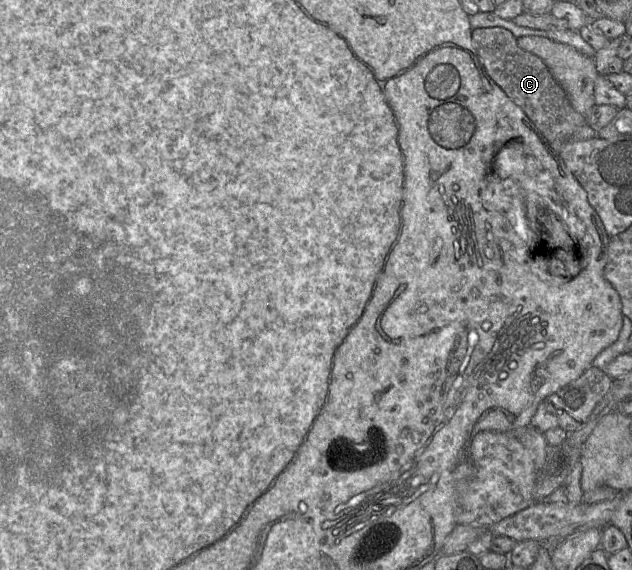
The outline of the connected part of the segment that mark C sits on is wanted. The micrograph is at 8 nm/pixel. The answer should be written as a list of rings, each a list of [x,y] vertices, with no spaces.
[[[501,27],[472,29],[471,37],[479,61],[490,78],[523,110],[544,141],[559,151],[560,145],[586,123],[586,117],[573,109],[543,60],[521,49],[517,38]]]

